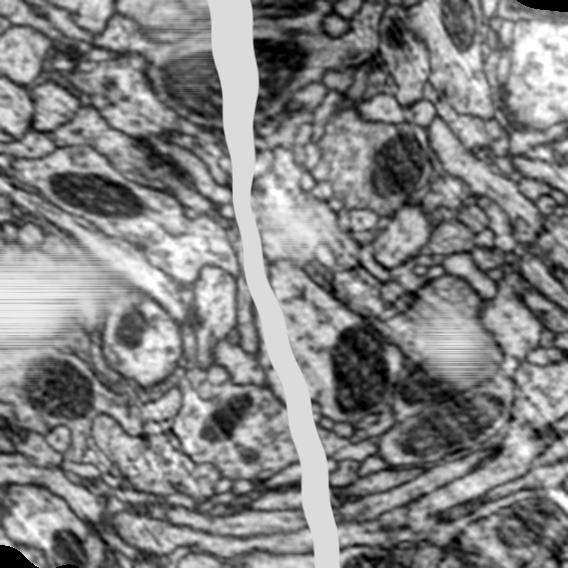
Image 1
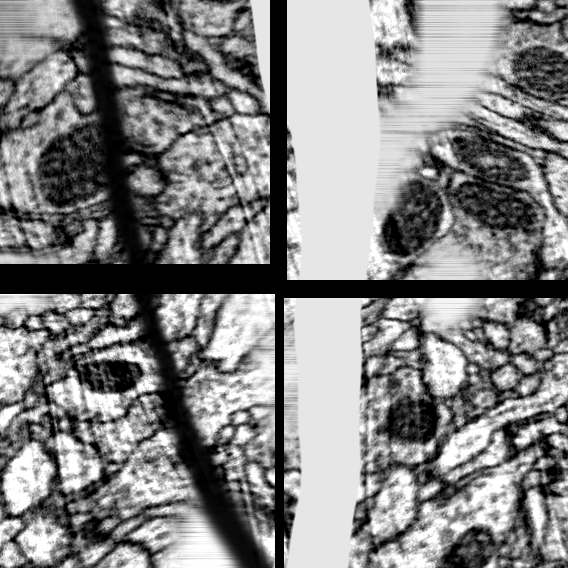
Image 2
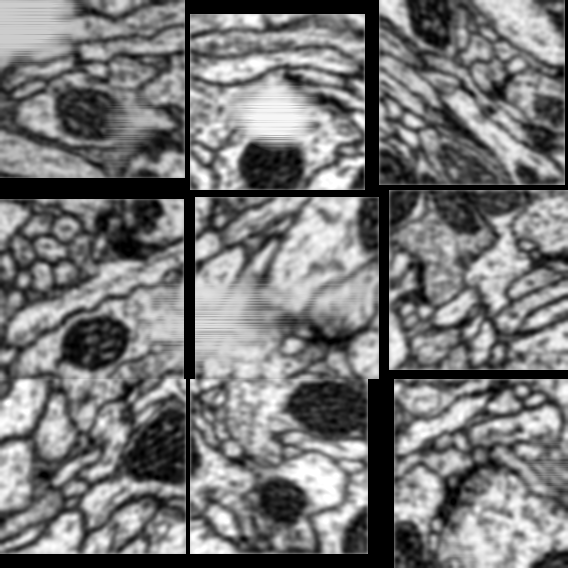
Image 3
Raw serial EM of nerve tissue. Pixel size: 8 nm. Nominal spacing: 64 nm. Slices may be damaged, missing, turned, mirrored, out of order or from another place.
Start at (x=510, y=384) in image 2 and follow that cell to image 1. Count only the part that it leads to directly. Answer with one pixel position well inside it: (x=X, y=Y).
(x=472, y=216)

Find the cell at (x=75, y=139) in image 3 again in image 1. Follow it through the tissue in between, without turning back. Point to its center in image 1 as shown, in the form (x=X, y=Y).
(x=44, y=385)

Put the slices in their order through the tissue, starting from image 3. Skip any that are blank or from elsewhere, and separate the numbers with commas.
3, 1, 2

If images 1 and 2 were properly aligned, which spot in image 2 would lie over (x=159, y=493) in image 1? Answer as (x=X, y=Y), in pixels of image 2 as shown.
(x=146, y=83)

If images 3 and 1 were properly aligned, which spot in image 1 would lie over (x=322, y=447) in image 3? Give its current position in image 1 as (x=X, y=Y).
(x=406, y=107)

